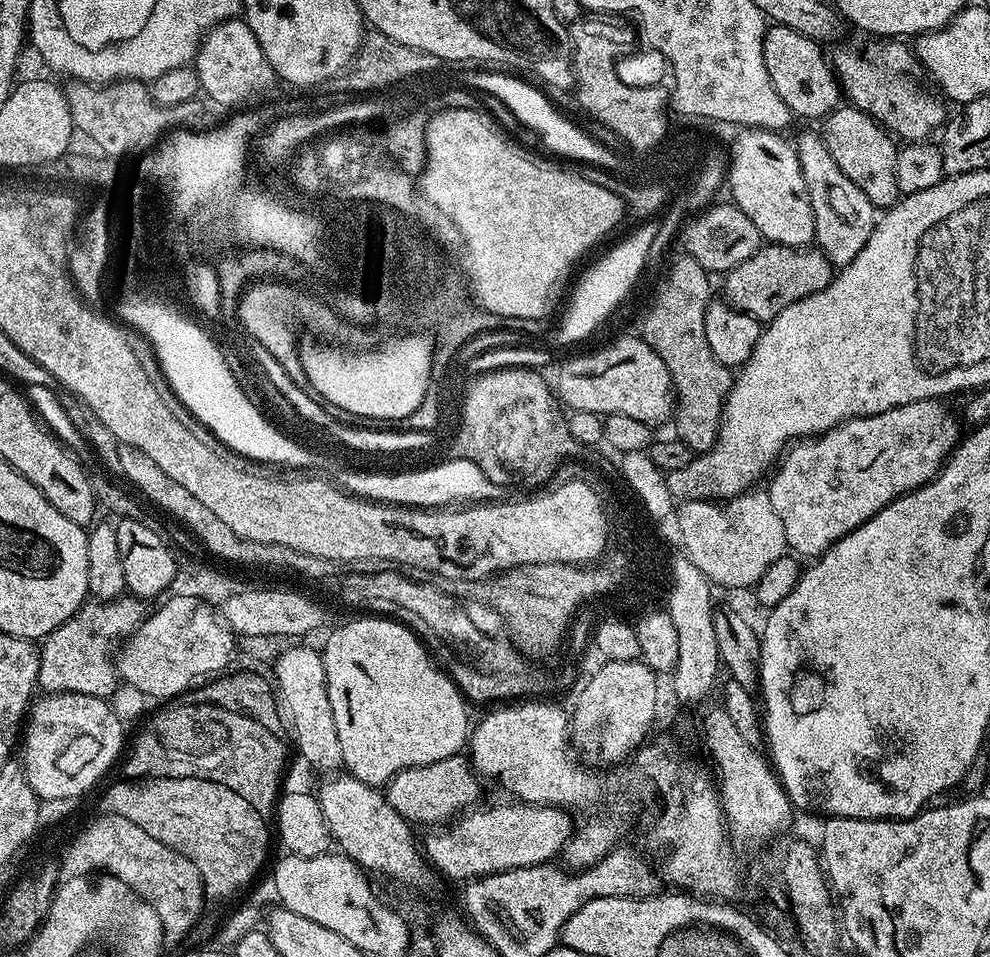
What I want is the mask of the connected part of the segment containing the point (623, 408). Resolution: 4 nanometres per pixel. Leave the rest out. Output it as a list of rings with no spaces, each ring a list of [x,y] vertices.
[[[636,334],[620,336],[593,352],[584,352],[581,356],[566,361],[560,368],[558,396],[573,413],[590,411],[599,413],[601,417],[626,414],[649,426],[664,424],[667,420],[669,423],[674,416],[674,389],[672,376],[666,370],[666,362],[662,362],[662,358],[658,358],[658,354],[654,354],[647,342]]]

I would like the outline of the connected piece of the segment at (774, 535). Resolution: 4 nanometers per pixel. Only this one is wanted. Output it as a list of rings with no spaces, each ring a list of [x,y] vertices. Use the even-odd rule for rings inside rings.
[[[754,488],[740,496],[734,496],[727,502],[689,499],[688,504],[680,508],[678,536],[684,539],[683,551],[713,585],[721,584],[724,590],[755,587],[758,578],[765,573],[766,568],[787,553],[785,526],[775,513],[767,491],[758,489]]]

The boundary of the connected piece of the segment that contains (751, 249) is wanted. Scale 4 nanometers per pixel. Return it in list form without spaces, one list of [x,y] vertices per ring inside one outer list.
[[[731,202],[713,203],[703,211],[697,211],[683,225],[678,235],[679,243],[684,243],[683,251],[698,262],[710,274],[727,274],[731,268],[746,262],[762,246],[762,237],[758,226],[742,214],[742,210]]]

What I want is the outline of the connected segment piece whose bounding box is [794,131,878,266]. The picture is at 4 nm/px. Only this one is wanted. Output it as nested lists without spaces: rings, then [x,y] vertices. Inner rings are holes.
[[[819,131],[804,132],[795,137],[794,147],[806,182],[806,194],[814,210],[815,243],[833,266],[854,262],[854,258],[858,258],[858,250],[866,246],[866,238],[870,238],[874,230],[877,208],[866,194],[862,194],[862,190],[858,190],[858,186],[854,186],[854,182],[850,182],[850,178],[846,178],[846,174],[842,174],[842,170],[838,170],[838,162],[830,158],[830,150],[826,150],[824,137]]]

